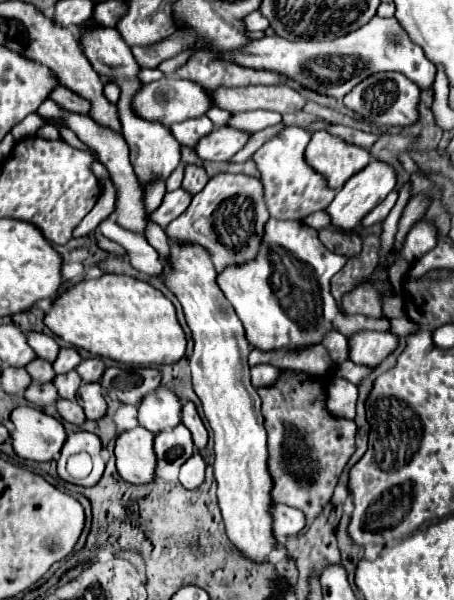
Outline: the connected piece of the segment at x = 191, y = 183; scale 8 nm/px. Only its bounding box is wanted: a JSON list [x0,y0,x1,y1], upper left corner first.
[183,163,209,193]

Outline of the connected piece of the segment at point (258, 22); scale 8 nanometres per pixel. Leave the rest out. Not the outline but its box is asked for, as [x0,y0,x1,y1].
[245,11,269,33]

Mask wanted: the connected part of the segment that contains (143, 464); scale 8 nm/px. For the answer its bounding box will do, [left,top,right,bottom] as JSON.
[115,427,155,483]

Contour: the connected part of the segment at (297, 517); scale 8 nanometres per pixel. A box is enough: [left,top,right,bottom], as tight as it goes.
[269,503,307,539]

